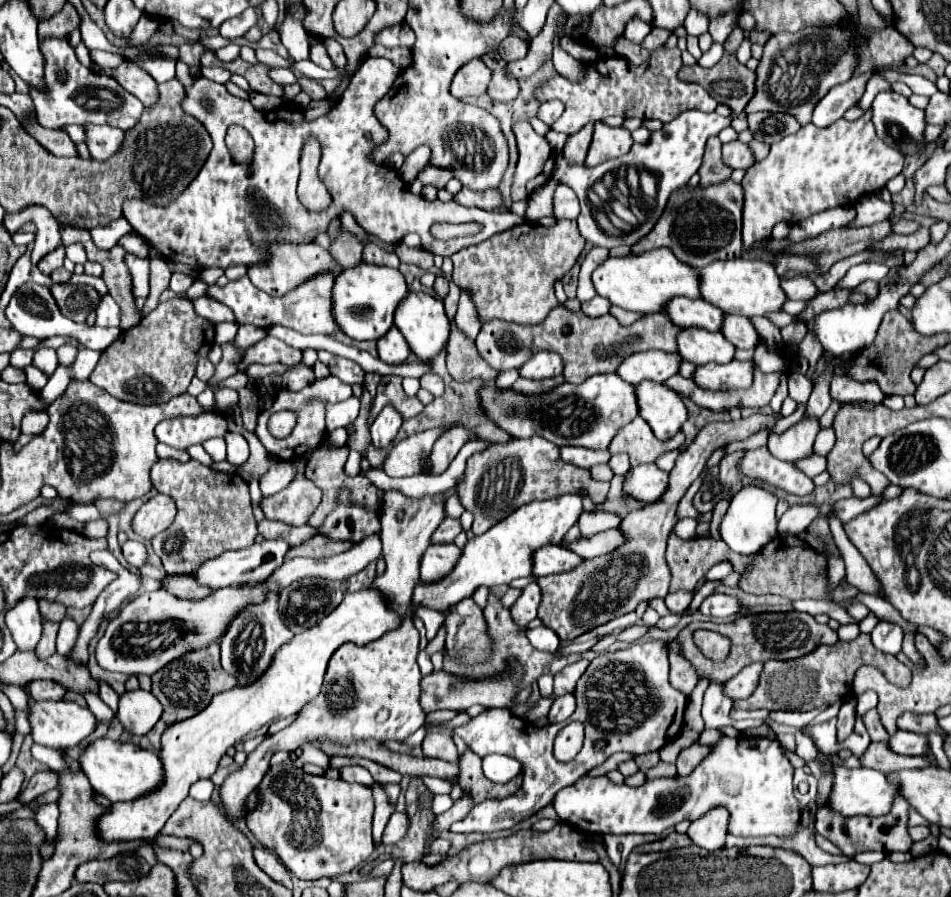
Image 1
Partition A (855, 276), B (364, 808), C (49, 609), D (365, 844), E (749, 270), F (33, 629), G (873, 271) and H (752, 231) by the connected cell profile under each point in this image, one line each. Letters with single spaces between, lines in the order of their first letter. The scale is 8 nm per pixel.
A G
B D
C
E
F
H

